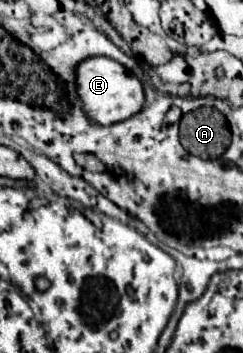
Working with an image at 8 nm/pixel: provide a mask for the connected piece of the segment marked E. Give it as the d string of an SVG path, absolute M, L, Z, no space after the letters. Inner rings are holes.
M89 57L83 59L75 69L75 93L83 103L85 115L97 125L113 125L129 119L141 111L145 103L143 87L137 77L133 77L121 63L109 57Z

